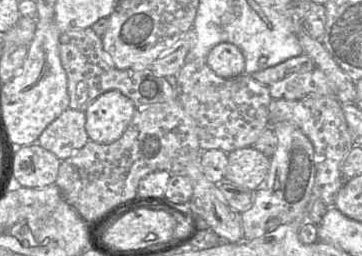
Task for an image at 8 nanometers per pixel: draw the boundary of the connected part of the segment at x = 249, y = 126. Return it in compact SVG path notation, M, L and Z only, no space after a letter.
M197 59L186 62L176 74L176 79L177 100L198 126L199 146L202 151L220 149L228 153L243 147L250 147L265 129L271 127L269 105L272 97L268 86L257 82L251 75L243 73L233 78L222 78L208 66L206 59Z

